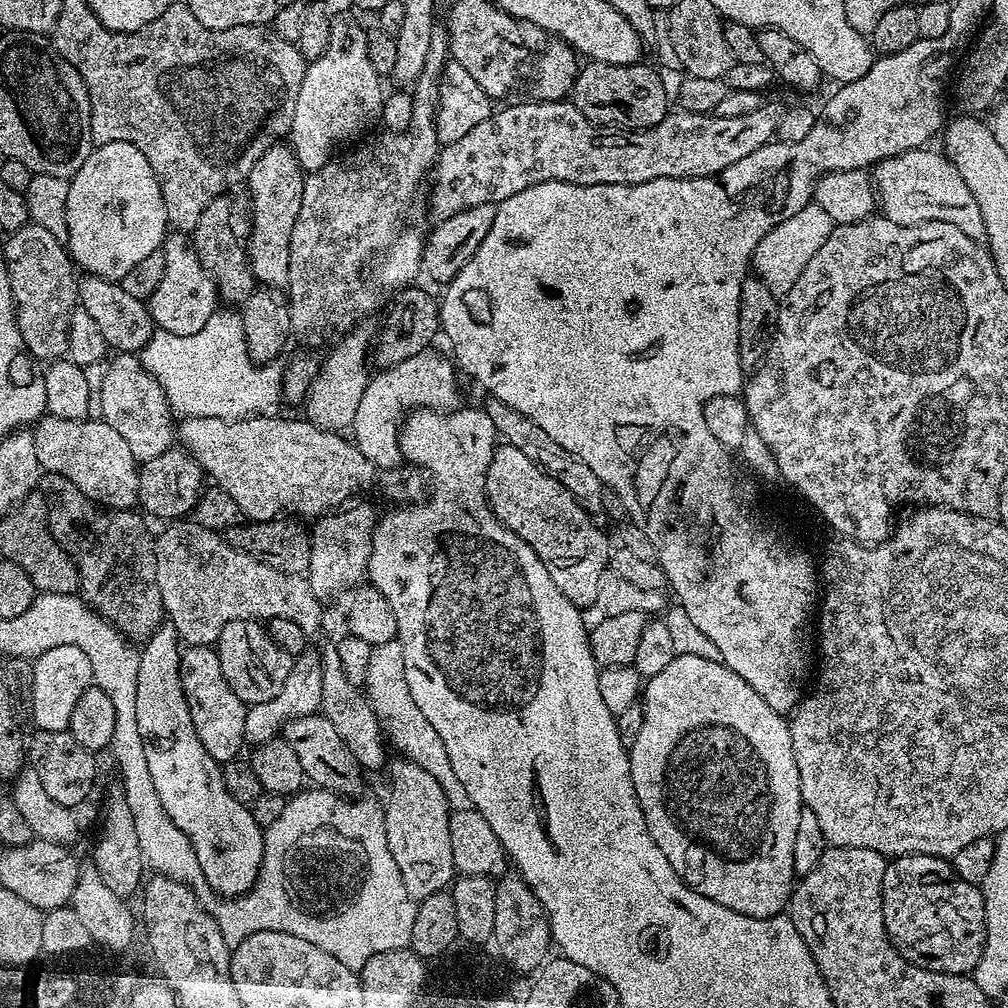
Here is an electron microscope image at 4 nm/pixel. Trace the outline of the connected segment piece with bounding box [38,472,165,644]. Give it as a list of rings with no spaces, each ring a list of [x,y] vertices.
[[[58,473],[41,475],[38,485],[39,495],[44,496],[44,520],[52,537],[58,541],[74,560],[79,572],[78,594],[83,602],[99,613],[108,624],[113,624],[125,637],[136,644],[143,644],[160,628],[165,619],[164,607],[157,582],[157,556],[155,541],[148,532],[137,511],[111,510],[99,507]]]

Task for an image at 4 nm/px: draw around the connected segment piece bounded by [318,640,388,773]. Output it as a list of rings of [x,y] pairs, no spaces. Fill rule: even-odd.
[[[329,640],[323,647],[319,647],[320,661],[322,662],[322,704],[321,713],[327,718],[339,735],[342,742],[346,743],[355,762],[365,771],[380,773],[387,767],[386,736],[383,725],[377,718],[377,714],[369,703],[367,695],[355,684],[346,678],[339,661],[338,650],[335,641]]]

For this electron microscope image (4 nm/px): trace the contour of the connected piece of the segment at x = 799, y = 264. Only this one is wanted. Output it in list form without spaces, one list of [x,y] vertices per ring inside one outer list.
[[[815,202],[808,204],[796,214],[786,218],[781,224],[776,224],[770,234],[758,242],[756,253],[753,254],[750,264],[754,269],[755,275],[759,276],[763,282],[772,291],[777,298],[782,298],[798,282],[802,270],[806,270],[806,262],[822,250],[822,242],[830,238],[833,230],[833,222],[830,214],[822,210]]]

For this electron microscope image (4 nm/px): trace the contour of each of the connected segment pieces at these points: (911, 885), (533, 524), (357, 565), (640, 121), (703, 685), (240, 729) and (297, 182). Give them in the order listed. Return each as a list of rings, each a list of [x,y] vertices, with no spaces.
[[[939,856],[895,857],[895,859],[889,863],[886,874],[882,878],[882,914],[884,915],[884,925],[888,931],[888,939],[891,940],[893,946],[896,947],[897,952],[899,952],[902,958],[906,958],[911,964],[917,964],[919,968],[934,970],[935,972],[945,972],[946,974],[954,974],[955,976],[963,976],[965,974],[975,973],[978,962],[982,958],[984,940],[988,936],[988,927],[986,926],[986,906],[984,905],[984,893],[977,887],[977,885],[959,878],[951,878],[952,880],[932,880],[932,872],[949,871],[949,868],[949,861]]]
[[[505,443],[497,447],[486,470],[484,494],[492,513],[542,558],[554,586],[581,610],[587,609],[587,604],[595,605],[598,582],[610,568],[610,545],[574,494],[534,462],[518,462],[518,454],[510,452],[510,445]]]
[[[366,502],[355,504],[321,516],[313,523],[314,526],[311,525],[309,531],[311,538],[310,566],[306,575],[315,596],[322,602],[328,602],[332,596],[336,596],[346,589],[346,591],[353,589],[367,573],[370,550],[372,549],[372,534],[376,528],[378,512],[375,512]]]
[[[597,60],[585,63],[577,71],[576,80],[572,83],[570,103],[579,112],[586,114],[586,118],[595,124],[607,124],[609,128],[626,128],[629,130],[643,130],[652,128],[670,111],[670,92],[664,89],[660,76],[647,62],[627,64],[626,66],[614,66],[610,62],[598,62]]]
[[[676,655],[674,662],[670,662],[670,666],[662,670],[662,674],[647,677],[642,688],[642,707],[642,731],[628,754],[630,778],[634,782],[634,794],[642,806],[642,814],[646,818],[648,833],[654,838],[658,850],[666,854],[666,862],[670,862],[672,869],[688,887],[710,898],[710,902],[726,906],[726,910],[734,910],[738,914],[754,918],[781,915],[789,907],[794,881],[797,879],[794,870],[794,837],[798,835],[798,818],[801,808],[804,807],[804,799],[800,793],[798,762],[794,762],[794,746],[788,729],[789,721],[781,713],[770,710],[770,706],[762,702],[758,690],[754,690],[754,686],[750,686],[738,674],[734,674],[734,670],[727,668],[723,662],[693,656]]]
[[[194,644],[185,647],[180,653],[180,677],[182,678],[182,694],[186,698],[186,706],[190,710],[190,722],[198,734],[198,742],[206,748],[206,754],[218,762],[235,761],[241,754],[240,747],[245,747],[244,731],[246,730],[246,714],[248,708],[240,701],[238,694],[230,690],[230,682],[222,674],[222,666],[218,662],[215,647],[207,644]]]
[[[274,146],[258,158],[254,170],[246,181],[252,191],[252,204],[256,213],[252,216],[252,233],[246,236],[248,261],[257,285],[268,290],[280,290],[288,283],[290,274],[290,242],[294,222],[298,222],[298,210],[302,207],[302,190],[306,174],[300,168],[298,158],[291,147]]]

